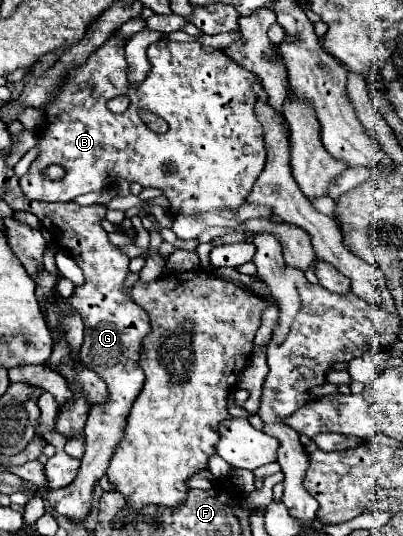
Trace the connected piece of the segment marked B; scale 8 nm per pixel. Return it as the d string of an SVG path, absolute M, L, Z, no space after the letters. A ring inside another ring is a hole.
M114 33L104 45L90 53L80 67L66 75L66 81L60 85L56 95L44 105L46 119L38 129L38 157L32 161L30 171L20 177L20 187L26 197L34 201L72 201L82 193L112 187L116 179L126 177L128 183L136 181L142 187L162 189L170 199L170 209L174 213L218 213L226 205L238 211L266 161L262 129L256 121L252 105L256 101L252 91L256 75L236 65L218 49L200 45L196 41L174 43L166 39L150 45L152 71L138 89L128 89L124 45L126 39ZM116 95L126 95L130 99L130 107L122 115L116 115L106 107L106 103ZM140 109L148 109L166 119L170 125L166 135L150 131L138 117ZM52 163L66 169L66 177L62 181L46 181L42 177L42 171Z

